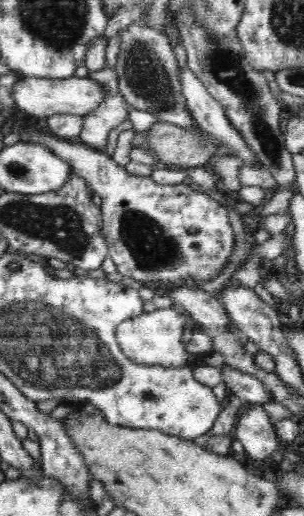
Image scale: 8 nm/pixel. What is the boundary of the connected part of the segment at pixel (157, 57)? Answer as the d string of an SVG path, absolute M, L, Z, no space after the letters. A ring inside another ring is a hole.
M138 21L119 30L119 35L121 43L114 69L118 90L129 106L151 112L158 118L158 122L175 124L184 130L199 128L186 107L179 80L180 68L169 37L164 32L149 28Z

